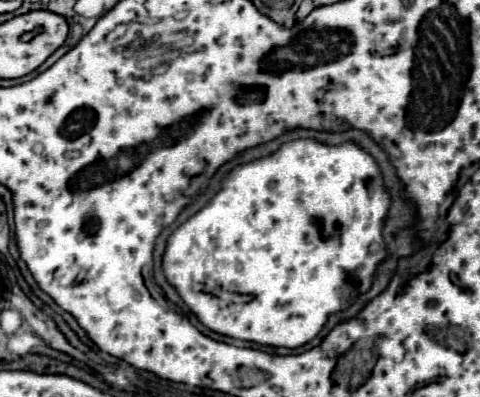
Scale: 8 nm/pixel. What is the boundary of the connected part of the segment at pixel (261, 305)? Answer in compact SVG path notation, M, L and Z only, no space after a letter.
M314 139L290 141L290 143L284 143L270 157L236 167L224 179L222 191L202 211L198 211L194 217L190 217L186 223L182 223L170 235L168 247L164 253L164 275L176 287L176 291L180 293L184 303L198 315L200 323L206 325L208 329L234 337L234 339L294 349L294 347L306 345L310 339L314 339L320 333L320 329L326 323L326 317L330 313L346 309L358 293L366 291L372 285L376 265L386 257L386 249L382 243L382 219L386 217L388 207L390 207L390 197L384 191L380 171L376 167L374 159L366 151L362 151L358 145L344 143L340 147L330 147L330 145L322 145Z

